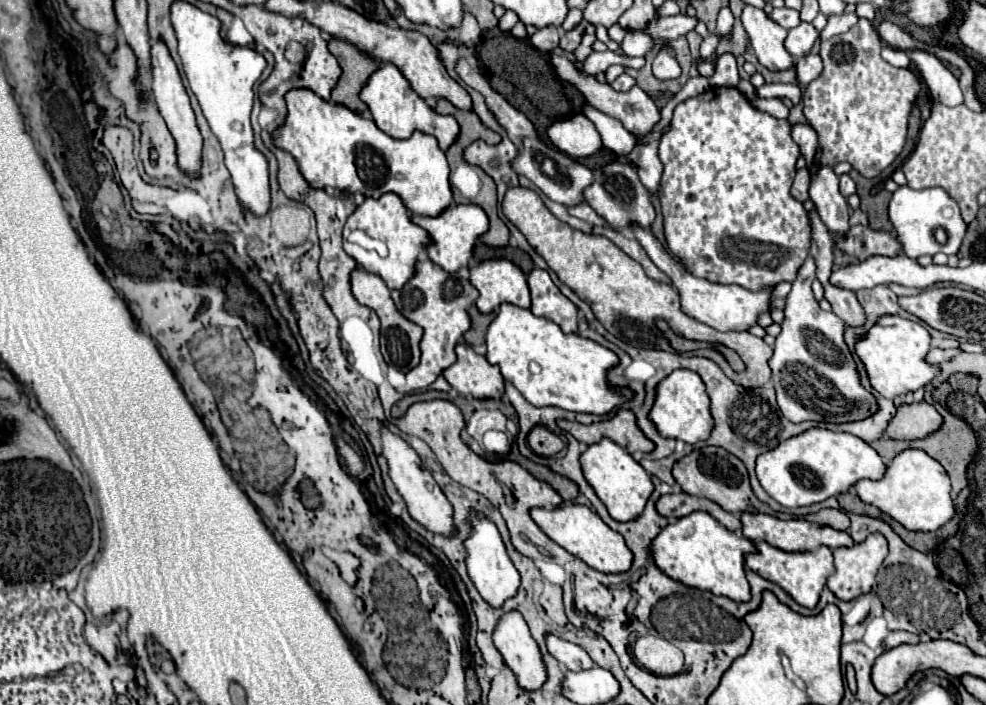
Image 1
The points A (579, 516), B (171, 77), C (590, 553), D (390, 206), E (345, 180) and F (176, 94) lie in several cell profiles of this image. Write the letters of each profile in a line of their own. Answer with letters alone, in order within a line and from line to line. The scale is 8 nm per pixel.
A C
B F
D
E

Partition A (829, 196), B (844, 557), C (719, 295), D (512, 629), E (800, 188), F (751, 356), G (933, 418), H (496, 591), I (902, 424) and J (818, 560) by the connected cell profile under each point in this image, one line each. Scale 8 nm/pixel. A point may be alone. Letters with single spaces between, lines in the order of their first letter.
A
B
C
D
E
F
G I
H
J

